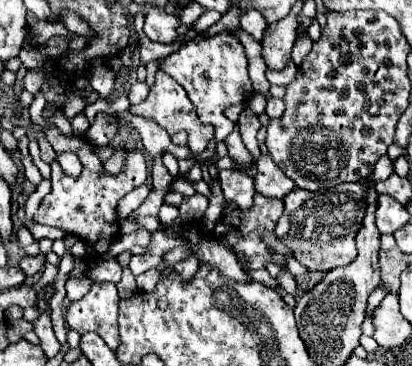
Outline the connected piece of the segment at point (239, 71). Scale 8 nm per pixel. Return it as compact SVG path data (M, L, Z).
M216 34L210 38L196 36L178 52L164 58L160 68L186 90L188 98L196 106L198 118L222 130L230 126L224 110L234 104L246 104L252 98L252 80L248 76L246 52L242 44L230 34Z

